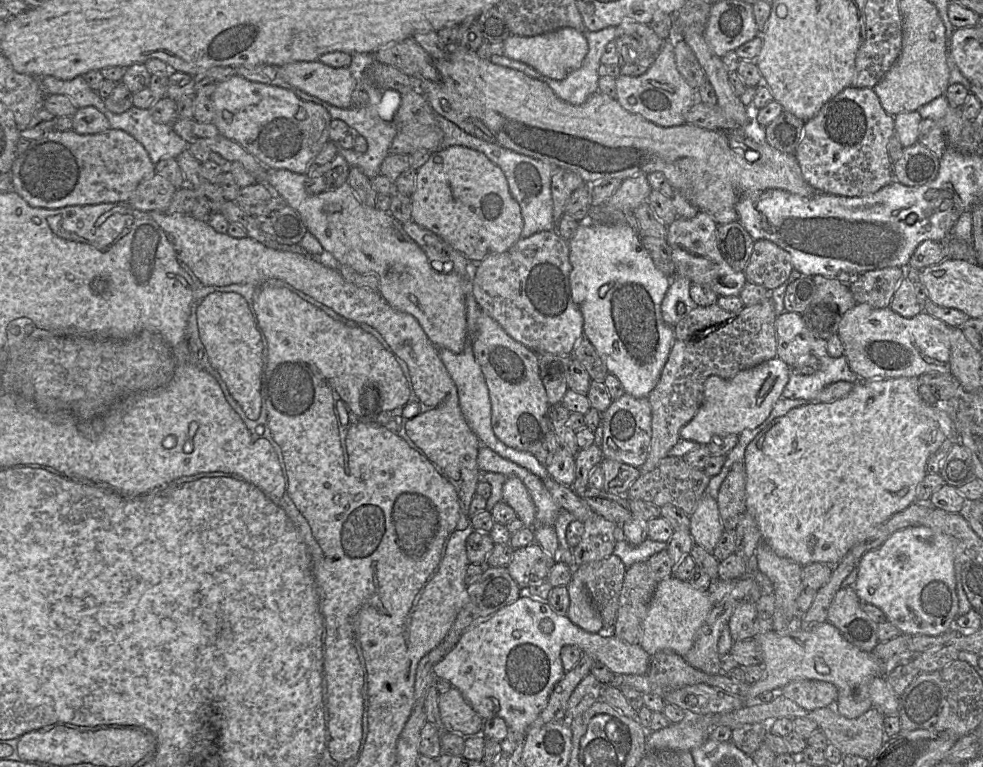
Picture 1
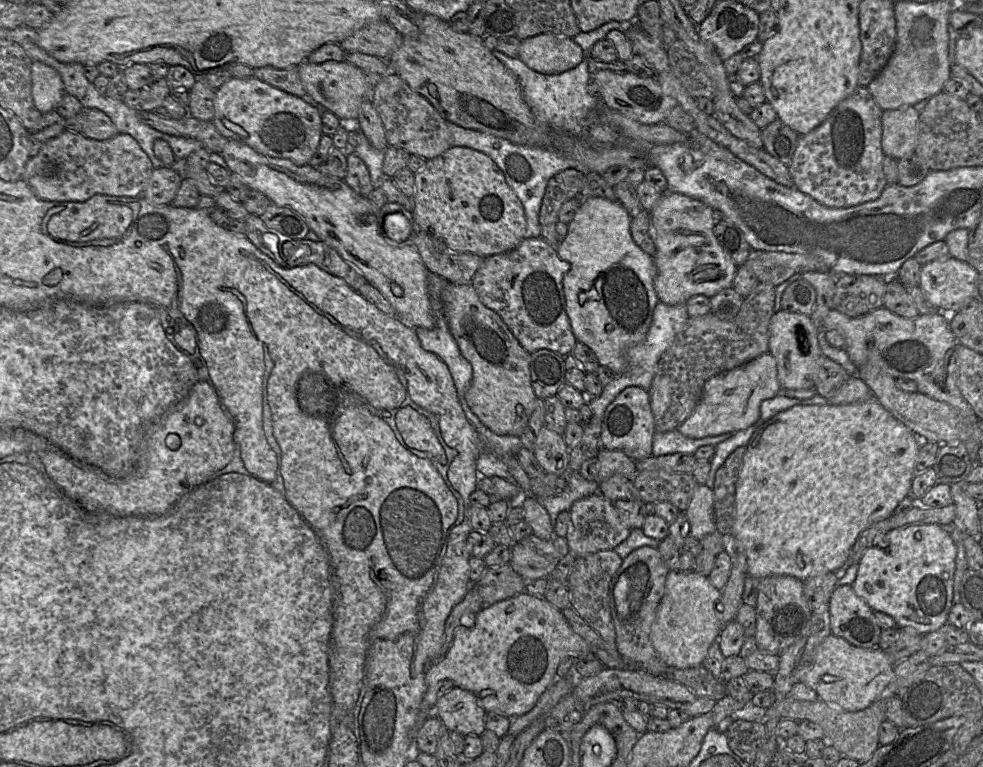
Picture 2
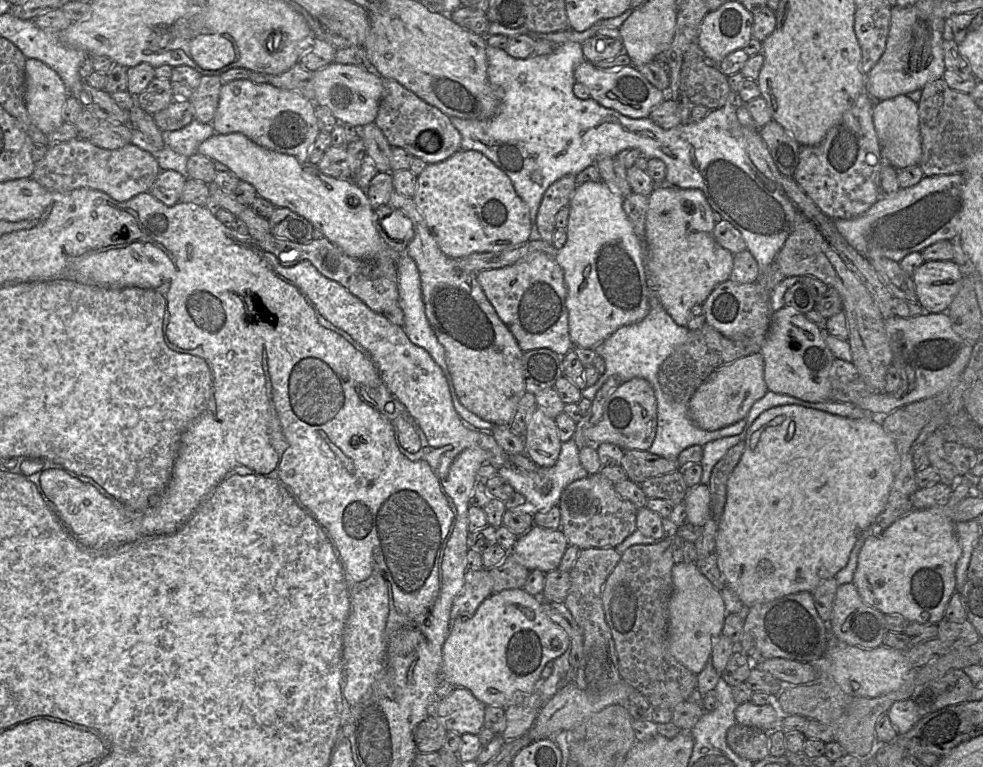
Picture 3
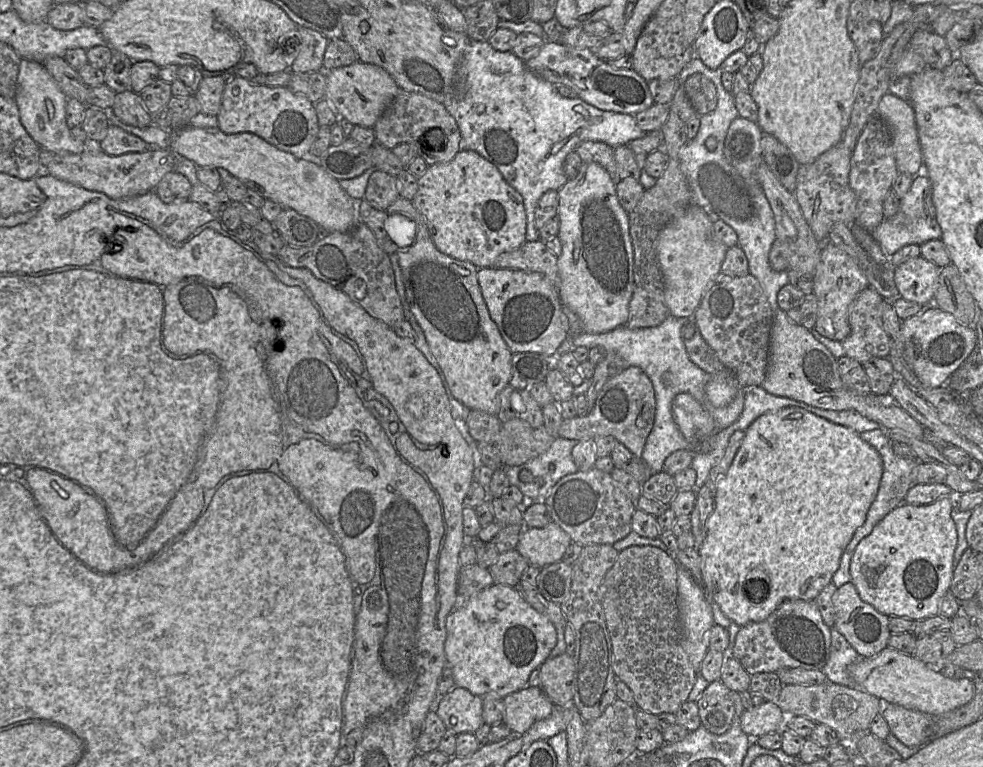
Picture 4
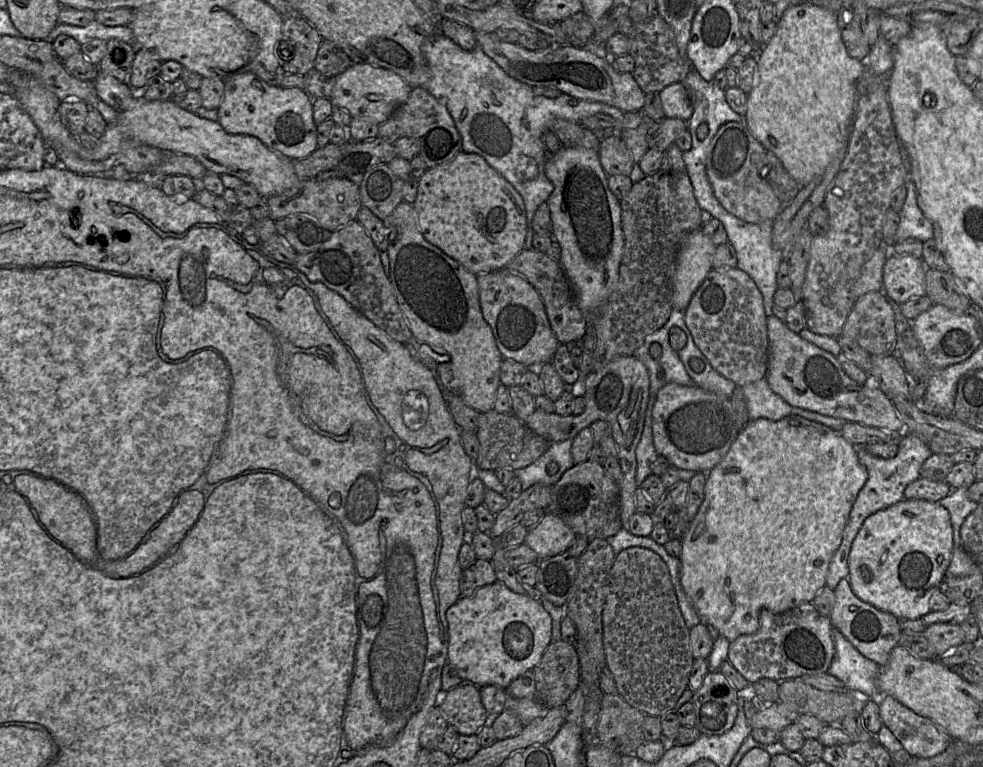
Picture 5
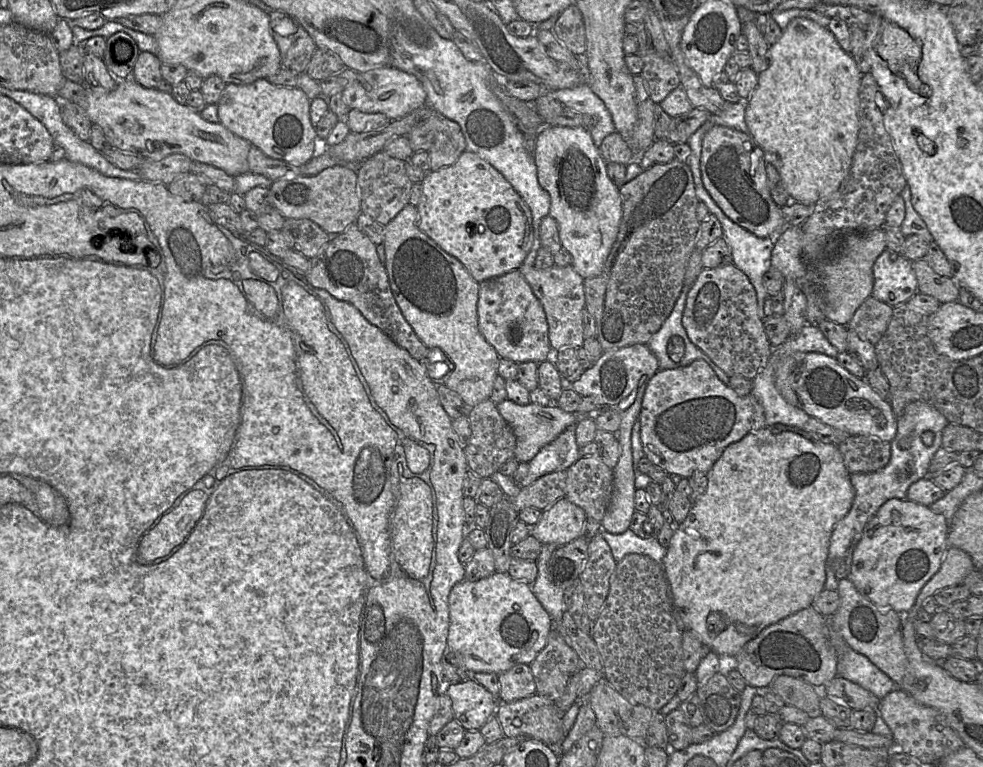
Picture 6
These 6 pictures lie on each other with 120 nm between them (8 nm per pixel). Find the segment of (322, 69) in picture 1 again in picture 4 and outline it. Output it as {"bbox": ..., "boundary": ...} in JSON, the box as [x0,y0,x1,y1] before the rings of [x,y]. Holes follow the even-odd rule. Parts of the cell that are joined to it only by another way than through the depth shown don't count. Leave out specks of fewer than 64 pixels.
{"bbox":[326,61,400,127],"boundary":[[[362,61],[326,71],[327,99],[338,117],[344,117],[354,126],[373,127],[384,110],[393,101],[400,88],[387,71],[375,64]]]}

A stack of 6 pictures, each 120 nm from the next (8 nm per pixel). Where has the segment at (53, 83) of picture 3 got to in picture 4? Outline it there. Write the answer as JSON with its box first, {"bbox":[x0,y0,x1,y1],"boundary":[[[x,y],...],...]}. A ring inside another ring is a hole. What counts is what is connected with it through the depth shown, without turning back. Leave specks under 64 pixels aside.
{"bbox":[15,59,103,154],"boundary":[[[22,59],[19,65],[15,101],[20,113],[20,121],[29,135],[41,147],[54,154],[79,154],[85,151],[103,151],[100,142],[87,139],[77,141],[66,123],[66,103],[68,97],[54,78],[39,62]]]}

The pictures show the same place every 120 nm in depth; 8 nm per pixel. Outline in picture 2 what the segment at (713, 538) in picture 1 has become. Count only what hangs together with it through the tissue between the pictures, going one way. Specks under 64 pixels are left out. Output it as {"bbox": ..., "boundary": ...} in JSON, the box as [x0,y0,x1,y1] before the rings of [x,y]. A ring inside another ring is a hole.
{"bbox":[685,484,716,540],"boundary":[[[699,484],[685,514],[690,524],[690,535],[697,540],[716,531],[713,490]]]}

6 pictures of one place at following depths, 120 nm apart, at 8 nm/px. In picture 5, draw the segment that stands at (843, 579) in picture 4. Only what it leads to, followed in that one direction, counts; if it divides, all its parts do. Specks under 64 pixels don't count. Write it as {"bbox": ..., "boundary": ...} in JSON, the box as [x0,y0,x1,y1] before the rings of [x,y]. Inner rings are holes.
{"bbox":[826,431,932,590],"boundary":[[[906,431],[903,432],[898,443],[898,452],[893,458],[884,459],[872,456],[865,450],[864,444],[854,446],[857,446],[859,462],[866,468],[868,478],[852,506],[843,531],[841,544],[829,564],[826,586],[833,590],[838,586],[841,579],[849,576],[850,549],[865,519],[876,511],[885,509],[905,498],[906,487],[920,477],[920,468],[923,462],[932,455],[930,448],[920,438]]]}

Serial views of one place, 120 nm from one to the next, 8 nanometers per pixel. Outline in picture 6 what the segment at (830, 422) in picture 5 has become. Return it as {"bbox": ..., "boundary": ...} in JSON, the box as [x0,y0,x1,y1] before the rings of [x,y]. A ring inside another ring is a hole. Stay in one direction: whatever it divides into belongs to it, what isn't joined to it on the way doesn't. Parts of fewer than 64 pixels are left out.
{"bbox":[752,351,813,429],"boundary":[[[772,351],[767,365],[753,379],[752,394],[763,407],[766,426],[782,424],[802,429],[813,417],[782,397],[776,387],[775,371],[776,356]]]}

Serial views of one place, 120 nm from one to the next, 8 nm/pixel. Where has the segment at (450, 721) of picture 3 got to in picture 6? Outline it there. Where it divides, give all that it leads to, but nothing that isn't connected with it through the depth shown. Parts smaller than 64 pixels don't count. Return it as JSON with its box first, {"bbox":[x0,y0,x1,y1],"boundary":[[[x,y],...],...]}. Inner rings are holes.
{"bbox":[446,677,498,731],"boundary":[[[469,677],[460,683],[446,684],[453,716],[466,731],[480,730],[495,714],[498,698]]]}

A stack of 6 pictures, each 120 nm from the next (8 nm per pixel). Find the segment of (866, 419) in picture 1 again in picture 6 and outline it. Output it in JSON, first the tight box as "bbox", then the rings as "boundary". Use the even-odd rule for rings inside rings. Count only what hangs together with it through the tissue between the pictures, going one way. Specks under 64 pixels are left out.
{"bbox":[662,424,855,657],"boundary":[[[782,424],[765,426],[730,444],[706,476],[708,484],[705,492],[692,504],[686,519],[675,526],[662,567],[671,589],[674,609],[679,612],[685,629],[695,632],[702,643],[719,656],[735,657],[747,642],[766,627],[813,606],[816,596],[824,590],[825,563],[831,535],[835,526],[850,510],[855,491],[837,445],[815,440],[801,428]]]}

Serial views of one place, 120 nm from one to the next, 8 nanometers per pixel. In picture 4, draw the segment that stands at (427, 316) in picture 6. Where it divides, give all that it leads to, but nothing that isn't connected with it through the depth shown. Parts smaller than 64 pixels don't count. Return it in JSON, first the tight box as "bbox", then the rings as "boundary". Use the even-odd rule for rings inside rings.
{"bbox":[385,196,513,415],"boundary":[[[400,196],[385,211],[388,215],[403,215],[416,223],[413,243],[397,252],[405,298],[453,396],[471,410],[497,415],[500,393],[510,385],[513,353],[490,318],[478,283],[478,268],[436,248],[424,217],[411,200]]]}

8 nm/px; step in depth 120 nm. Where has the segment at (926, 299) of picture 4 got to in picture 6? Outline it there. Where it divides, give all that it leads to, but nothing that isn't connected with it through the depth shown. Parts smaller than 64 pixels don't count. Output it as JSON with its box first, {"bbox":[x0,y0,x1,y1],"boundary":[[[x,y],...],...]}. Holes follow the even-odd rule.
{"bbox":[871,248,918,307],"boundary":[[[886,248],[873,265],[871,296],[896,307],[907,303],[916,293],[918,283],[912,261]]]}

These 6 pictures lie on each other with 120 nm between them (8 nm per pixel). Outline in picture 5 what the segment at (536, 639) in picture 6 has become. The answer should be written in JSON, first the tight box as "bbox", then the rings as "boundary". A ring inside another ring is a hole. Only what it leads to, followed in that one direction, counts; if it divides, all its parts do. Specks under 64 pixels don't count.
{"bbox":[446,580,552,690],"boundary":[[[497,580],[478,588],[471,596],[459,598],[448,608],[446,611],[449,633],[448,661],[454,665],[464,682],[475,684],[477,687],[495,685],[506,690],[514,679],[533,669],[540,661],[552,642],[552,620],[542,606],[539,595],[532,590],[534,595],[515,593]]]}

